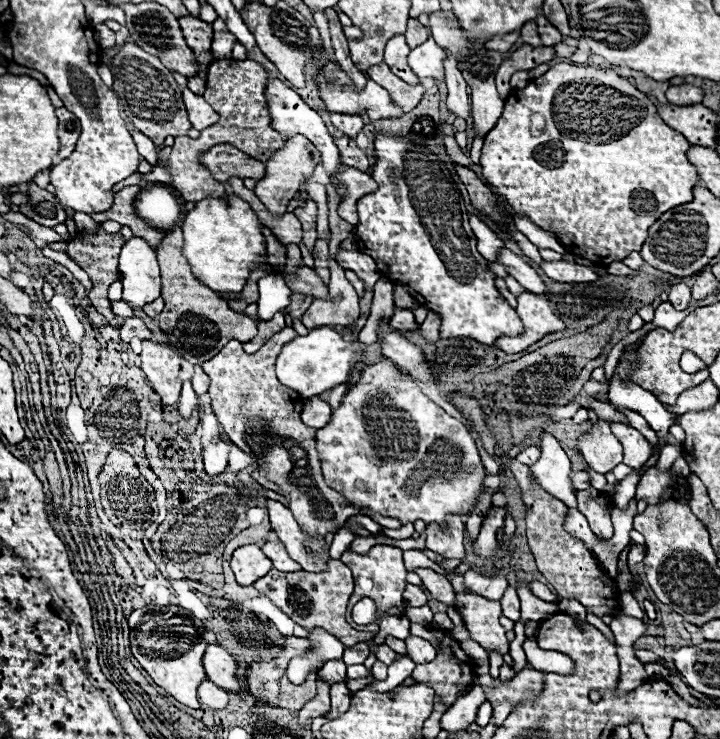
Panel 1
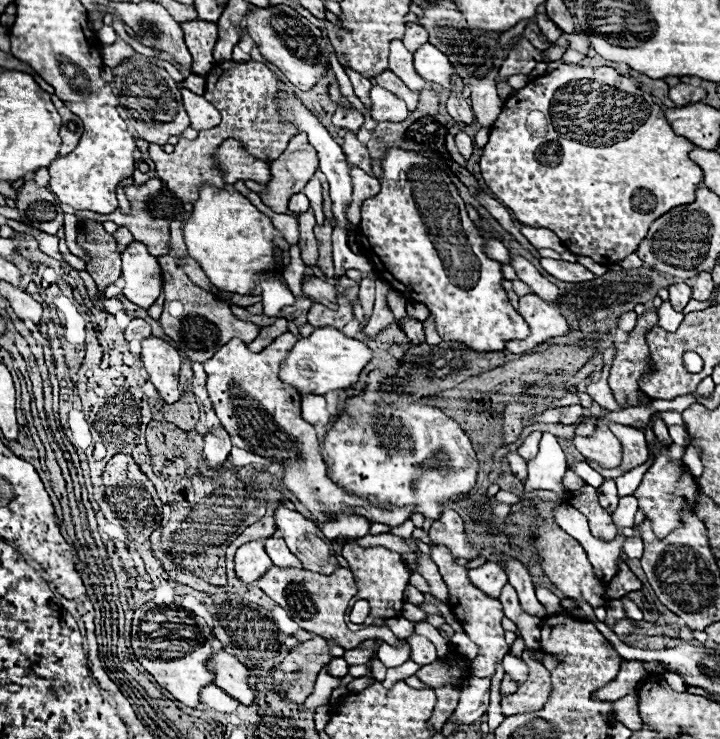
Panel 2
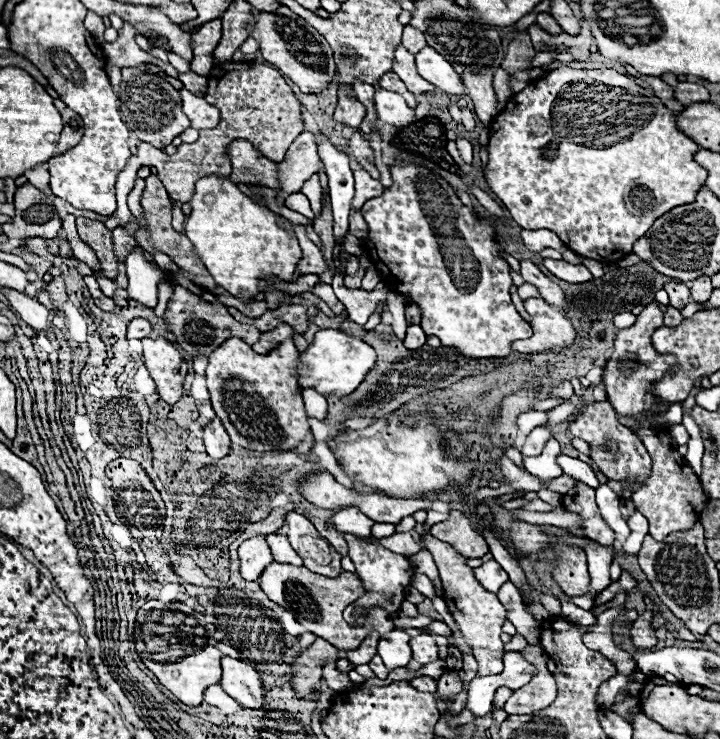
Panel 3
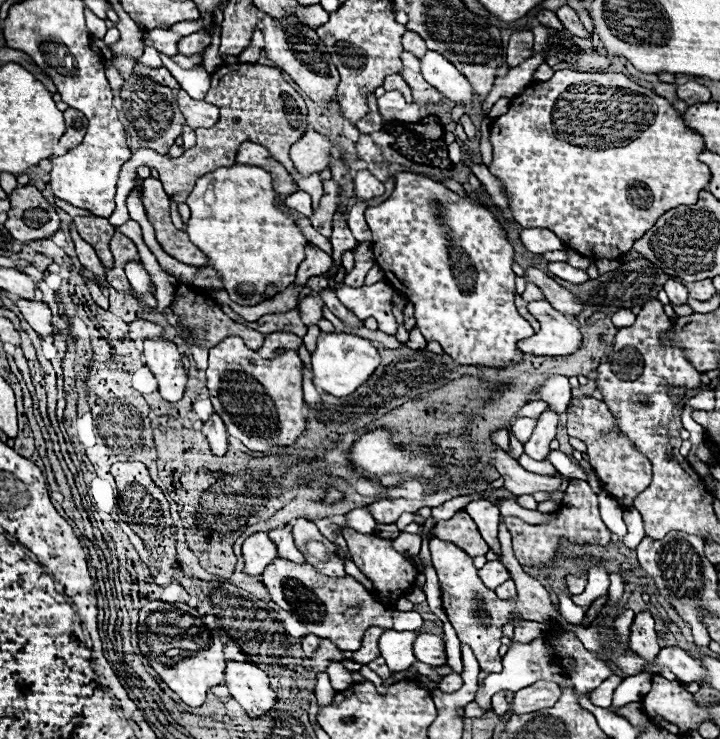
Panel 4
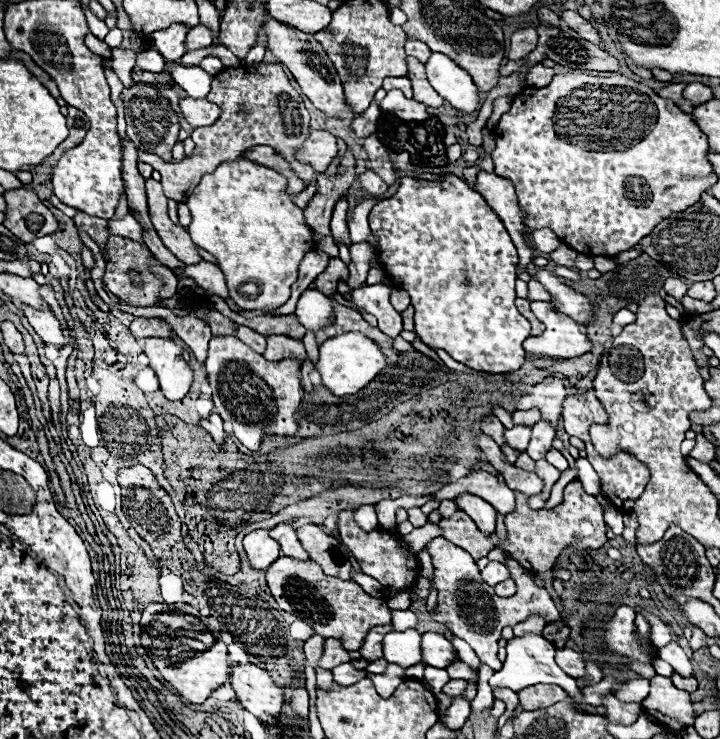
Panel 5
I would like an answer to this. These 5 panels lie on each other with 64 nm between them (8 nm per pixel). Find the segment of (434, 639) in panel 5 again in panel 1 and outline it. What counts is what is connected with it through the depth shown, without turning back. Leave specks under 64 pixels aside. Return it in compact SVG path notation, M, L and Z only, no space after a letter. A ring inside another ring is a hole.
M408 636L406 640L408 646L408 656L416 662L416 664L424 664L424 662L432 662L436 658L436 648L418 636Z

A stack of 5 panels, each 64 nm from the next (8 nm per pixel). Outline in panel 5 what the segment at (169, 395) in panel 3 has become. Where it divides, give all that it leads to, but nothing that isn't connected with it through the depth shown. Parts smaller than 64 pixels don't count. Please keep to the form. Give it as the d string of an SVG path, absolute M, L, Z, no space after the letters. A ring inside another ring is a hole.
M146 338L144 354L160 380L160 390L168 400L182 400L192 384L192 370L184 362L180 348L170 338Z

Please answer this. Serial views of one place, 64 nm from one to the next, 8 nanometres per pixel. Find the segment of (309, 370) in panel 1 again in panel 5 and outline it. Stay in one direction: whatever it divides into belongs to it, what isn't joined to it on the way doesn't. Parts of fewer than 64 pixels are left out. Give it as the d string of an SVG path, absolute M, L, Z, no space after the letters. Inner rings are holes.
M346 332L324 340L320 344L320 356L316 362L316 370L322 376L322 386L326 386L334 396L356 394L370 380L374 380L374 376L380 374L384 366L386 366L386 360L380 348L360 332Z

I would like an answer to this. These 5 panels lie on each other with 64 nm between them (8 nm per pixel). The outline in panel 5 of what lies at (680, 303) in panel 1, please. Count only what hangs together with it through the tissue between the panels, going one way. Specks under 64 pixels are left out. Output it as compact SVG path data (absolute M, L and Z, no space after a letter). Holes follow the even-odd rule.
M668 278L666 284L664 284L664 290L668 292L668 296L672 296L672 298L676 298L680 302L686 296L688 286L680 278Z

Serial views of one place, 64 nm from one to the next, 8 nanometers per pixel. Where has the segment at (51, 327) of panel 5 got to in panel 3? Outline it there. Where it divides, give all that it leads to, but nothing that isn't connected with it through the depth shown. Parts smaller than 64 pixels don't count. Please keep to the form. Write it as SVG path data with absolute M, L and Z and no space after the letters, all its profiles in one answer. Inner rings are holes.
M4 288L2 292L10 300L12 308L18 312L20 320L30 324L34 330L44 330L46 328L46 318L48 318L48 308L46 306L42 306L34 298L26 296L18 290L12 290L12 288Z

